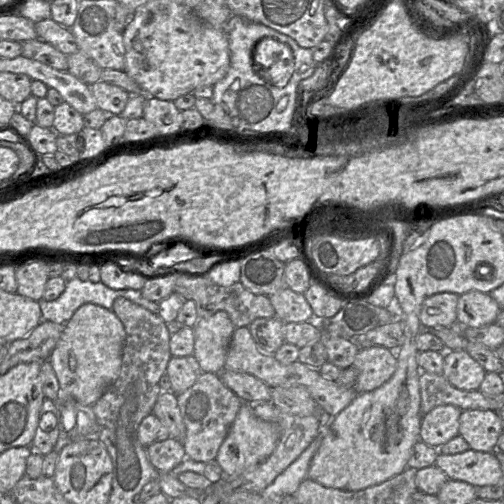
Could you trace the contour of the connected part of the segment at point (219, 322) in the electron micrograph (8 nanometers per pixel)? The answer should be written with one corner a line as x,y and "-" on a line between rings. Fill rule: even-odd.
225,311
199,318
193,326
194,352
203,372
221,373
235,327

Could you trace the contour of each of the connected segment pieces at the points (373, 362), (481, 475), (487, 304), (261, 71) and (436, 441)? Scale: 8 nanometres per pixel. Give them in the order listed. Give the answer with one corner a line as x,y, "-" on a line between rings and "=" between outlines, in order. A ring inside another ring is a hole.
382,346
362,347
351,366
358,371
356,391
370,392
386,383
395,373
396,352
=
469,449
453,455
439,453
435,466
444,471
449,479
467,482
476,488
501,484
502,470
494,452
482,452
=
469,291
459,296
457,323
463,327
479,328
493,324
500,312
500,306
489,293
=
271,37
261,39
254,44
253,69
268,83
284,87
294,71
291,48
=
440,405
422,416
419,439
439,449
459,435
462,410
453,405

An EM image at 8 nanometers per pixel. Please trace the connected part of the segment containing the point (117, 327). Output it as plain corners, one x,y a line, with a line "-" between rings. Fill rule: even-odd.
93,303
81,305
63,326
60,339
48,359
55,371
62,392
81,405
94,405
120,374
125,338
124,325
113,310

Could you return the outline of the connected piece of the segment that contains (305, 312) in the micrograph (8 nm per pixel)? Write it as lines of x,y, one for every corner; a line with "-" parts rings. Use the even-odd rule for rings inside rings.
286,287
268,297
276,317
285,323
298,323
314,319
313,311
304,294
296,293

